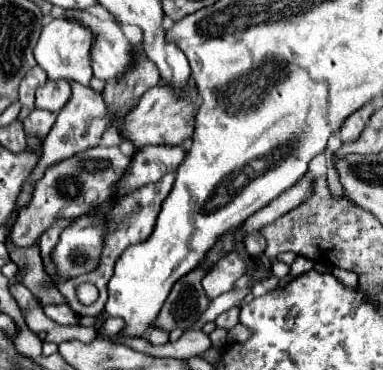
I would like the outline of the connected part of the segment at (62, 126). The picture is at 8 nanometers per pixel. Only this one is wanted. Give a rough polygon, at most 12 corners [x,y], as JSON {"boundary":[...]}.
{"boundary":[[72,85],[68,105],[44,139],[44,153],[18,207],[28,205],[32,181],[46,165],[100,145],[112,113],[94,89]]}

